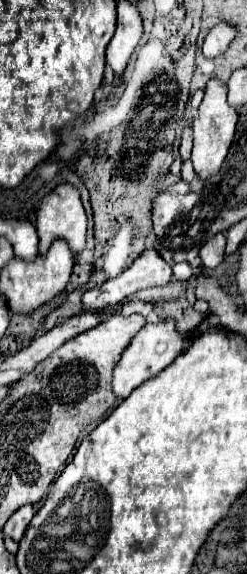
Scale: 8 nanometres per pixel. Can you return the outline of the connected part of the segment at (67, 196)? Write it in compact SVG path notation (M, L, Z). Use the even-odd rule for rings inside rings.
M59 185L51 195L47 195L41 201L39 211L37 211L37 233L39 233L39 255L47 255L55 239L63 239L75 257L83 253L85 243L87 243L85 241L87 217L85 217L85 209L81 205L77 189L73 189L71 185Z

